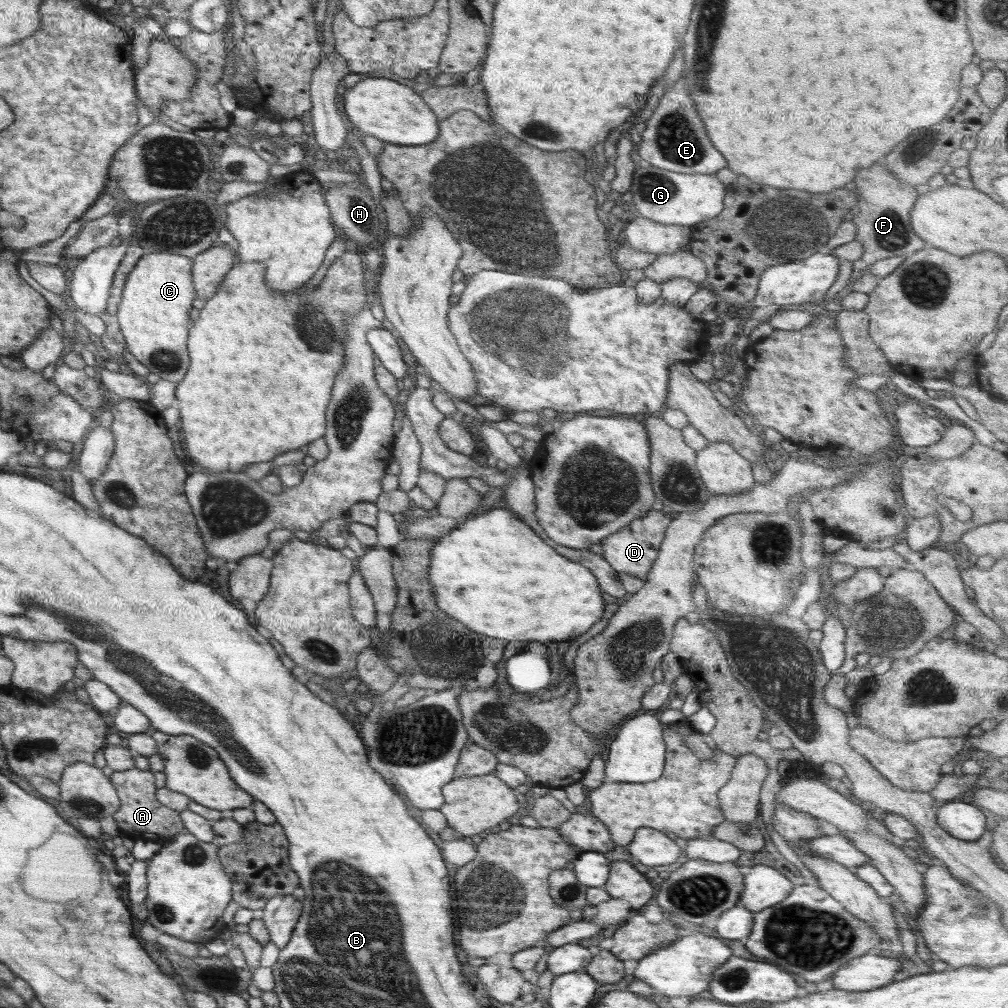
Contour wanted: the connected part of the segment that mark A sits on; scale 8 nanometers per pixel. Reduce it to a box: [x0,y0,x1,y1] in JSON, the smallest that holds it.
[112,768,185,842]

